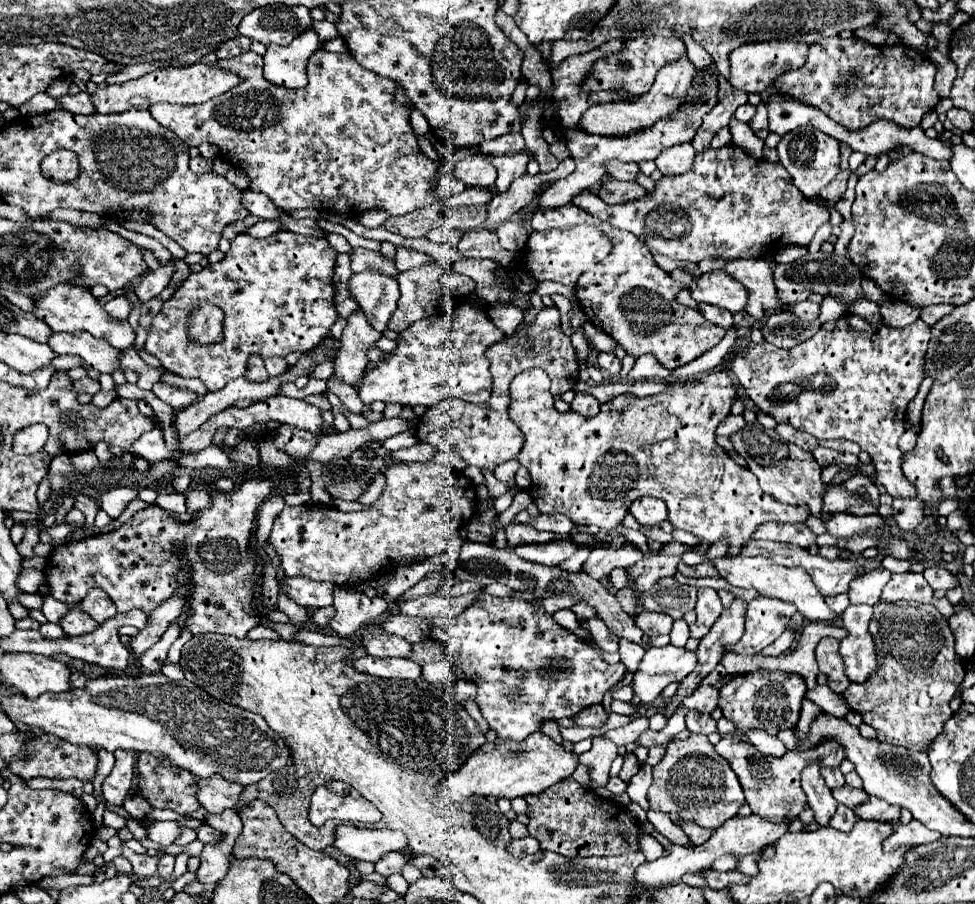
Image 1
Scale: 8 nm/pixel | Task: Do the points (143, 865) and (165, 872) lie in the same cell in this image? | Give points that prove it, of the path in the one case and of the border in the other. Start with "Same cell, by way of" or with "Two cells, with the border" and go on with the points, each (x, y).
Two cells, with the border (157, 875), (158, 862), (160, 861), (160, 858), (162, 858), (162, 856), (165, 854)

